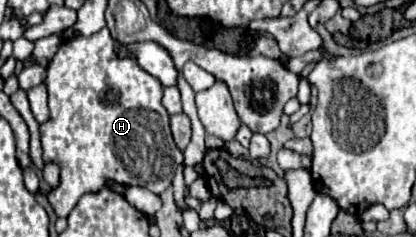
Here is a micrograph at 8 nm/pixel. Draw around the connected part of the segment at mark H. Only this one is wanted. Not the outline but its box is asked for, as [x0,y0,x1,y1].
[42,29,182,217]

